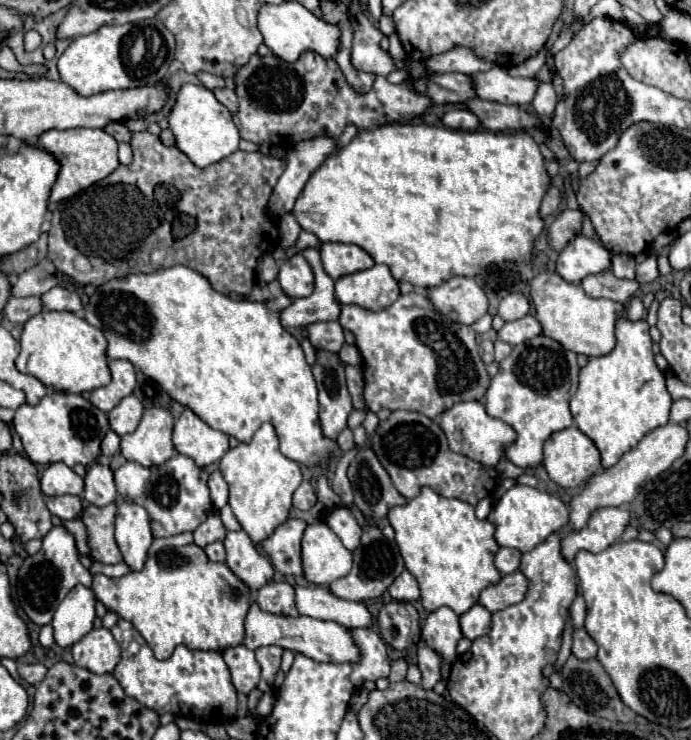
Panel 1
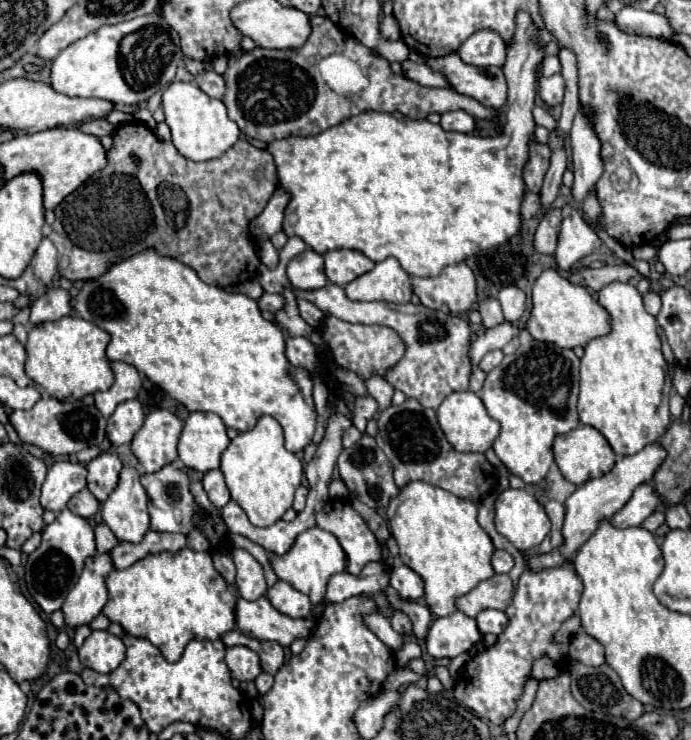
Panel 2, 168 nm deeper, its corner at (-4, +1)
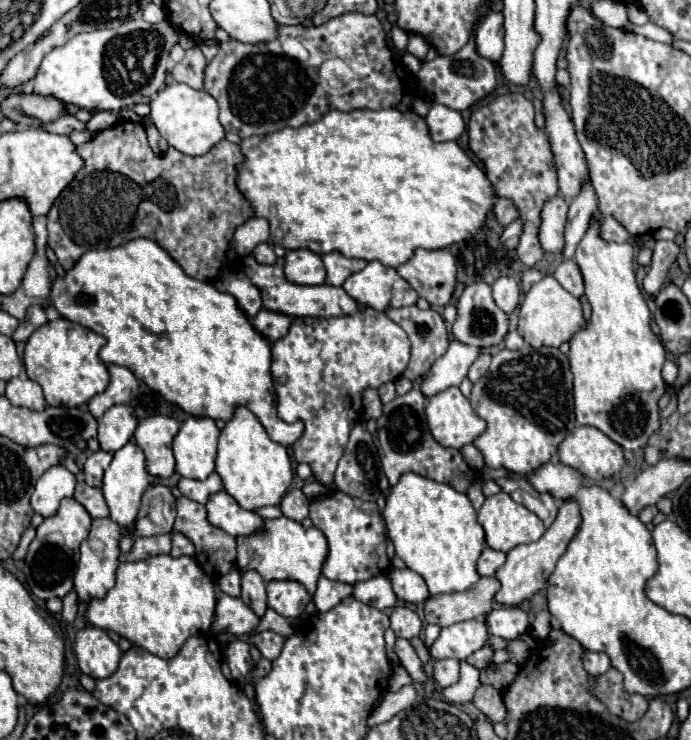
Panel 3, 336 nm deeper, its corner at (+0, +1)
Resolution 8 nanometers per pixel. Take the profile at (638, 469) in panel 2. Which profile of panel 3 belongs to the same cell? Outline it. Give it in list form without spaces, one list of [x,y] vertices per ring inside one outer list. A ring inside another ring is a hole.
[[[575,500],[563,502],[555,522],[545,530],[545,534],[537,542],[521,544],[521,546],[515,546],[513,550],[507,552],[507,562],[495,574],[495,578],[501,582],[501,588],[495,594],[495,602],[515,608],[515,606],[521,606],[525,600],[533,598],[537,592],[545,590],[547,576],[555,570],[559,556],[565,552],[565,548],[571,542],[577,528],[579,528],[579,506],[575,504]]]

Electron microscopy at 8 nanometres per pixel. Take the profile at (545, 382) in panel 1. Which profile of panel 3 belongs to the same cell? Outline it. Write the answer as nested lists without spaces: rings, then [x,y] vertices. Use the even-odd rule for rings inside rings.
[[[529,344],[521,350],[497,350],[493,354],[489,372],[473,384],[469,402],[479,418],[487,422],[481,436],[473,440],[473,446],[483,454],[487,468],[507,468],[515,474],[529,474],[547,462],[563,442],[569,430],[575,428],[573,414],[573,376],[569,370],[569,360],[557,348],[531,348]]]

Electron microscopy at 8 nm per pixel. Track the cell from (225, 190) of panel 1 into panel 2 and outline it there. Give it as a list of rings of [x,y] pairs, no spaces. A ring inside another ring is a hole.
[[[129,122],[129,124],[119,126],[113,132],[113,140],[115,140],[115,146],[109,150],[109,164],[103,170],[95,172],[83,186],[79,186],[73,194],[69,194],[55,208],[55,216],[57,218],[55,218],[53,226],[51,226],[49,238],[55,244],[59,256],[67,256],[69,258],[67,268],[59,270],[61,276],[65,276],[67,280],[95,280],[95,278],[103,276],[103,272],[107,272],[107,268],[111,268],[111,264],[115,264],[115,260],[127,260],[127,256],[135,256],[135,252],[143,252],[143,248],[155,248],[155,252],[159,252],[161,256],[171,256],[171,258],[177,258],[179,262],[191,266],[199,274],[199,278],[203,282],[213,284],[217,288],[229,288],[229,286],[241,284],[241,282],[245,282],[249,278],[255,278],[255,272],[257,272],[257,266],[259,266],[259,258],[255,254],[255,244],[253,244],[251,234],[249,234],[249,222],[263,212],[265,204],[269,202],[271,194],[275,192],[275,188],[279,184],[275,160],[273,160],[273,156],[271,156],[269,150],[257,150],[247,140],[239,140],[221,158],[215,158],[215,160],[209,160],[209,162],[193,162],[193,160],[185,158],[183,154],[179,154],[177,148],[171,142],[159,140],[151,128],[147,128],[145,124],[139,124],[139,122],[133,122],[133,124]],[[131,154],[135,154],[141,160],[141,168],[137,168],[131,162]]]

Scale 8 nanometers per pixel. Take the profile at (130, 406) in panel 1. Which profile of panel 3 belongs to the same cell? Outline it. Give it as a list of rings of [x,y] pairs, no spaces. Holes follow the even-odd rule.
[[[111,406],[101,418],[99,418],[99,444],[105,452],[117,452],[123,448],[137,428],[137,418],[131,406]]]

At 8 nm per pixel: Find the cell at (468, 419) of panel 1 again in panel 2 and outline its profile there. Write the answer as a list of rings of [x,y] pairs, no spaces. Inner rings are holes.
[[[471,390],[469,392],[453,392],[451,396],[447,396],[443,400],[443,404],[439,406],[437,416],[439,416],[439,426],[445,432],[449,444],[459,452],[481,452],[481,454],[485,454],[493,446],[495,438],[499,436],[499,428],[501,428],[499,422],[487,414],[481,398]]]

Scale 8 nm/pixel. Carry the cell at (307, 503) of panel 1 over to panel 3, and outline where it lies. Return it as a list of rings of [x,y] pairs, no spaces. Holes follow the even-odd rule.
[[[295,488],[295,490],[289,490],[283,496],[279,508],[281,508],[285,518],[295,520],[295,522],[303,522],[307,518],[307,514],[309,514],[309,498],[301,490]]]

